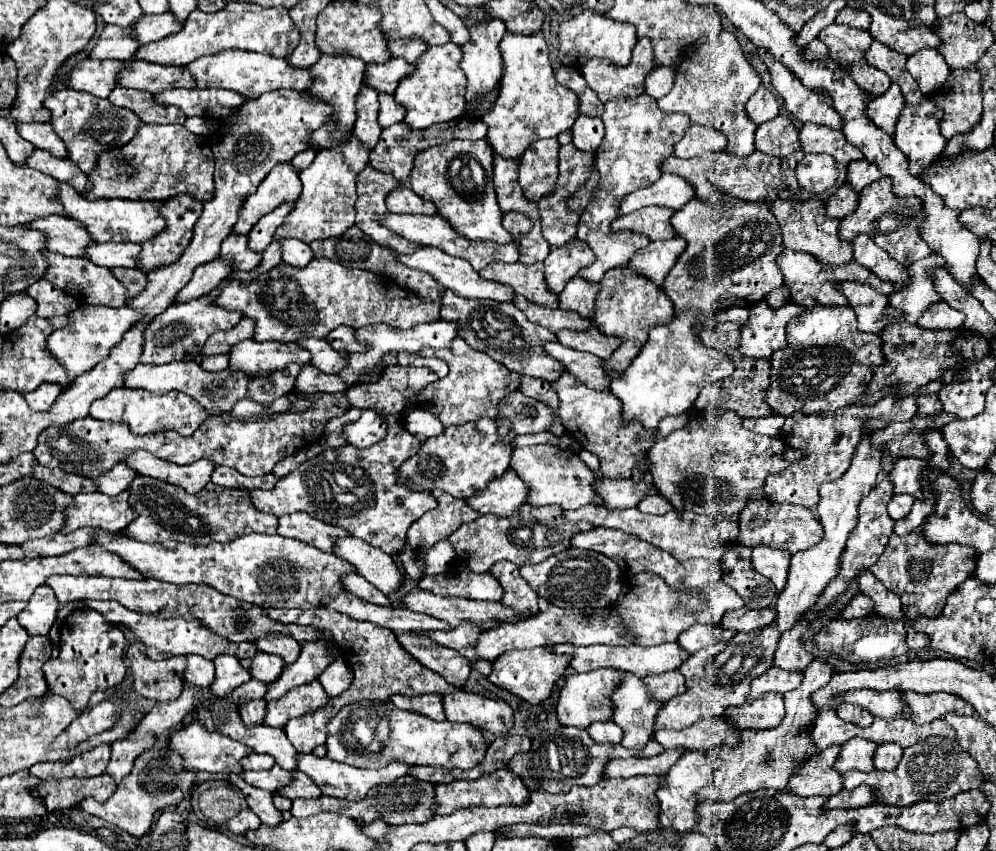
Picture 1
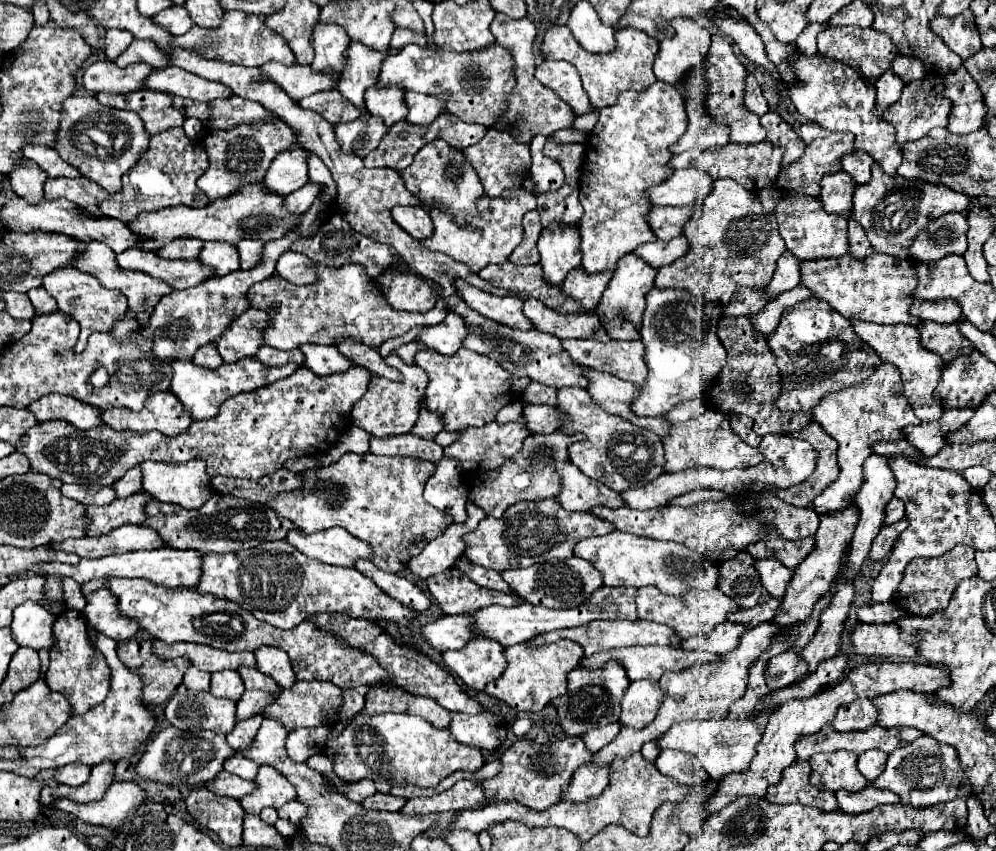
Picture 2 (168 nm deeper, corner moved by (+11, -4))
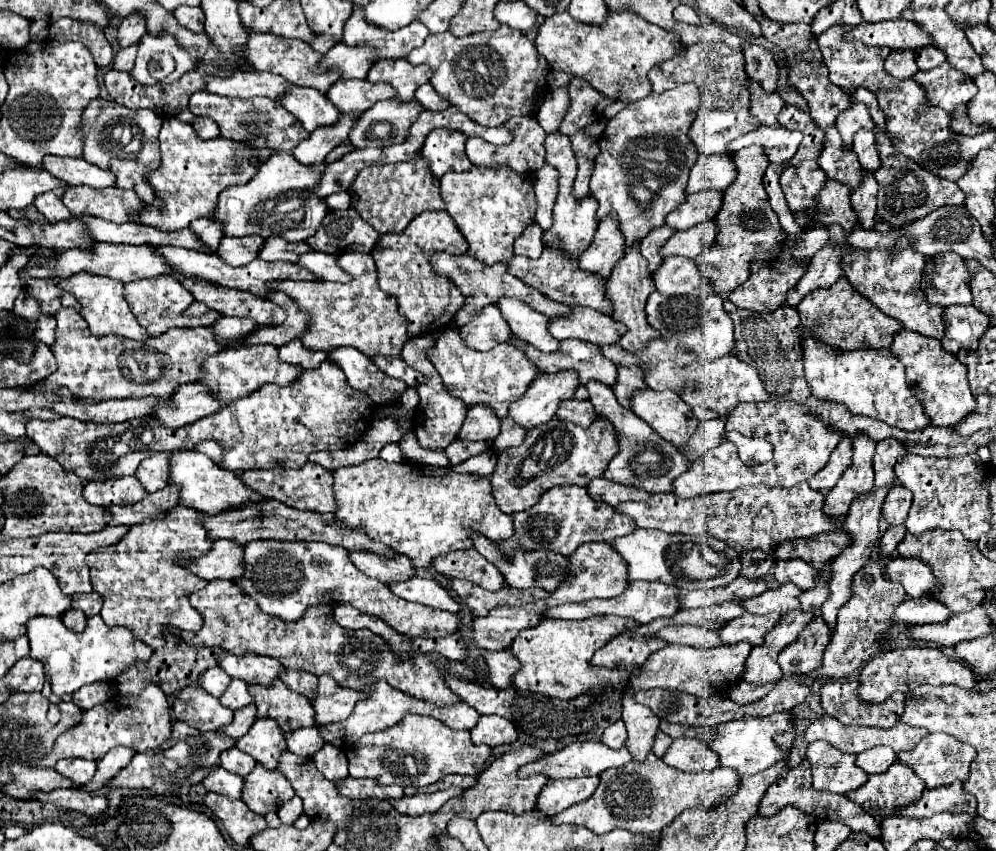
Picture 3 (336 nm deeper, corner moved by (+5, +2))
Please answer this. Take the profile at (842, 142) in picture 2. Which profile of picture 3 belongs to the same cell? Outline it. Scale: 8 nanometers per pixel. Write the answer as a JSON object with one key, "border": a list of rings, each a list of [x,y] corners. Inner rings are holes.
{"border":[[[858,103],[854,107],[846,109],[846,113],[840,113],[836,125],[838,125],[838,133],[842,137],[844,149],[852,149],[852,139],[858,129],[874,129],[874,121],[872,121],[868,109]]]}

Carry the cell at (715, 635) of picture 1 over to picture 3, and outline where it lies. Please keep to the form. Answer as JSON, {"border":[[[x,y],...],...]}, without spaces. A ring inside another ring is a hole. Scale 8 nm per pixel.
{"border":[[[744,613],[740,617],[734,617],[732,621],[726,621],[726,625],[718,629],[718,635],[722,639],[722,645],[738,641],[750,641],[752,645],[762,645],[764,633],[770,631],[778,621],[780,613],[768,613],[768,615]]]}

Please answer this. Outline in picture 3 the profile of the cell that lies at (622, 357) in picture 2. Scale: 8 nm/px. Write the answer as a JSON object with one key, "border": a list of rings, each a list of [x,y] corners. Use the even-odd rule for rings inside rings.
{"border":[[[652,339],[648,345],[636,353],[630,353],[620,347],[620,343],[614,345],[602,345],[600,347],[604,357],[608,357],[614,365],[634,367],[638,365],[644,373],[644,381],[652,389],[670,389],[674,393],[680,393],[682,399],[688,405],[702,405],[712,411],[716,411],[720,417],[728,417],[728,413],[742,401],[766,401],[770,399],[756,369],[742,363],[736,355],[728,355],[722,359],[716,359],[714,363],[700,363],[692,353],[686,353],[678,349],[678,341],[662,341]]]}

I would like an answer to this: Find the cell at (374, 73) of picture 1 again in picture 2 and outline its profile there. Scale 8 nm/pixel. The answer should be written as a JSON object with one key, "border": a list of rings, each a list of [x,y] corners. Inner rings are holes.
{"border":[[[498,43],[478,51],[452,51],[444,47],[406,45],[398,55],[390,55],[382,63],[378,85],[400,85],[426,95],[448,95],[446,111],[464,123],[492,127],[506,111],[508,95],[516,85],[512,53]]]}

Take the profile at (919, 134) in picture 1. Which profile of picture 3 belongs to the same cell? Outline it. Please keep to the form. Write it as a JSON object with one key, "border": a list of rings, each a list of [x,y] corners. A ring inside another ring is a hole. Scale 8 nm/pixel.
{"border":[[[942,63],[930,71],[918,71],[912,79],[926,91],[928,105],[942,107],[948,113],[964,107],[976,95],[976,85],[972,79],[954,69],[950,63]]]}

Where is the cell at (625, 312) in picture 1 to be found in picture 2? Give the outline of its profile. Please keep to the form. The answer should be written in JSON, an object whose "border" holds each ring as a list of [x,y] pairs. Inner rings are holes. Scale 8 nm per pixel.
{"border":[[[634,253],[624,255],[602,295],[598,311],[606,317],[622,315],[640,329],[640,319],[646,307],[646,293],[654,287],[656,273],[658,271],[654,267]]]}

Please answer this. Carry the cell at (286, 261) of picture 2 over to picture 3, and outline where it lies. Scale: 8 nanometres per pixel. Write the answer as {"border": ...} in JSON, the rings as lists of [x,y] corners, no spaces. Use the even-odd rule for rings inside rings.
{"border":[[[308,251],[302,257],[298,257],[298,265],[308,269],[310,273],[314,273],[316,279],[322,279],[322,281],[338,281],[338,283],[348,283],[350,281],[350,275],[344,273],[338,267],[336,259],[330,257],[328,253]]]}

